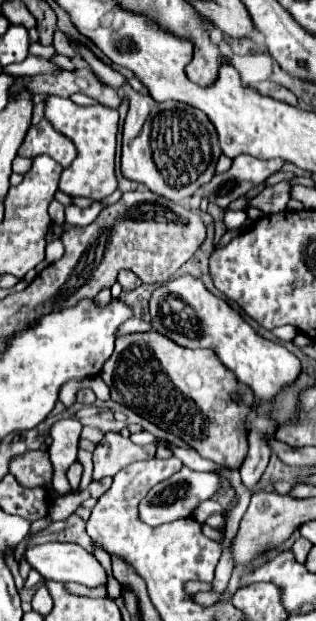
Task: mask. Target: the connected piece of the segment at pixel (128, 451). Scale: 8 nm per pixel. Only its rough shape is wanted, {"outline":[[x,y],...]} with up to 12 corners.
{"outline":[[106,432],[94,450],[94,480],[150,460],[156,446],[136,446]]}

